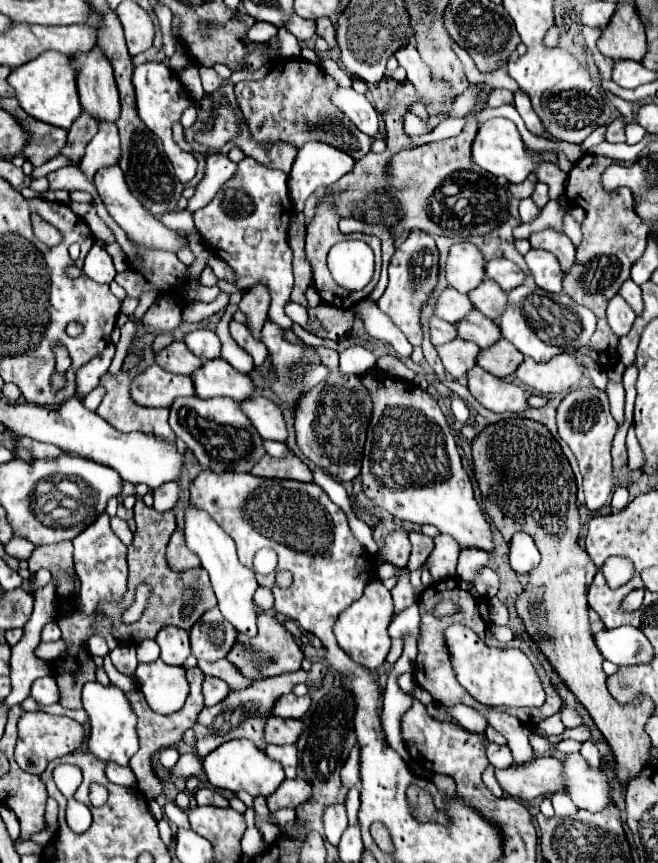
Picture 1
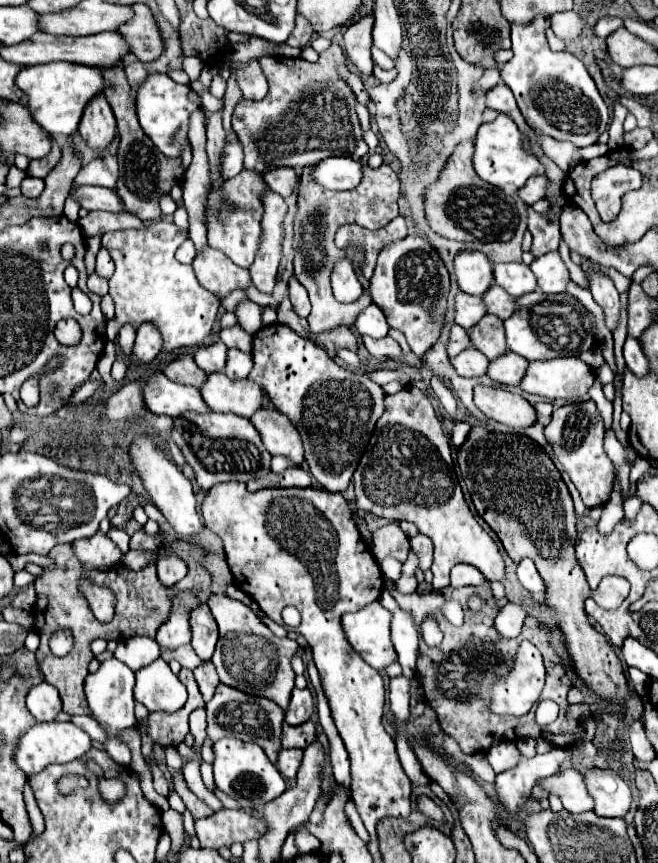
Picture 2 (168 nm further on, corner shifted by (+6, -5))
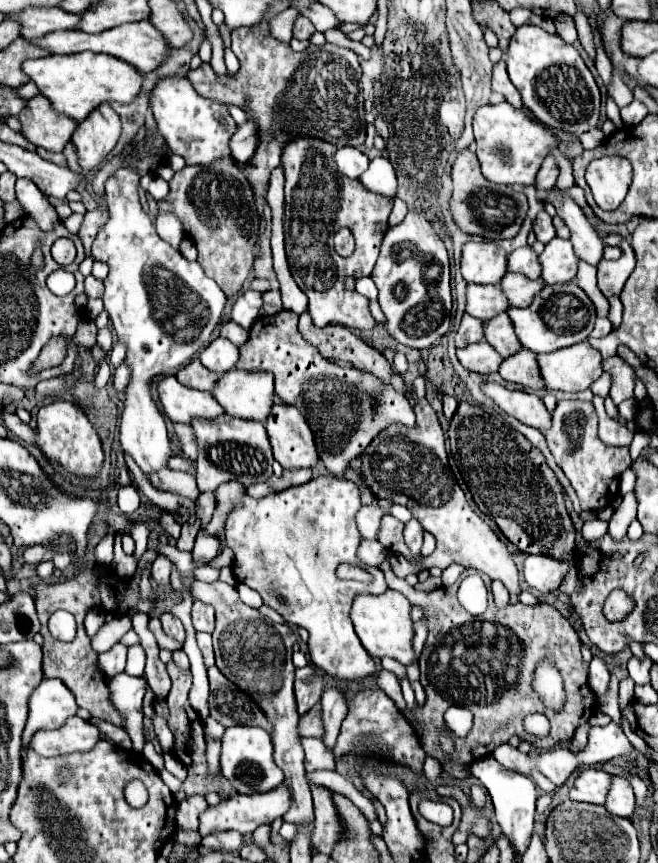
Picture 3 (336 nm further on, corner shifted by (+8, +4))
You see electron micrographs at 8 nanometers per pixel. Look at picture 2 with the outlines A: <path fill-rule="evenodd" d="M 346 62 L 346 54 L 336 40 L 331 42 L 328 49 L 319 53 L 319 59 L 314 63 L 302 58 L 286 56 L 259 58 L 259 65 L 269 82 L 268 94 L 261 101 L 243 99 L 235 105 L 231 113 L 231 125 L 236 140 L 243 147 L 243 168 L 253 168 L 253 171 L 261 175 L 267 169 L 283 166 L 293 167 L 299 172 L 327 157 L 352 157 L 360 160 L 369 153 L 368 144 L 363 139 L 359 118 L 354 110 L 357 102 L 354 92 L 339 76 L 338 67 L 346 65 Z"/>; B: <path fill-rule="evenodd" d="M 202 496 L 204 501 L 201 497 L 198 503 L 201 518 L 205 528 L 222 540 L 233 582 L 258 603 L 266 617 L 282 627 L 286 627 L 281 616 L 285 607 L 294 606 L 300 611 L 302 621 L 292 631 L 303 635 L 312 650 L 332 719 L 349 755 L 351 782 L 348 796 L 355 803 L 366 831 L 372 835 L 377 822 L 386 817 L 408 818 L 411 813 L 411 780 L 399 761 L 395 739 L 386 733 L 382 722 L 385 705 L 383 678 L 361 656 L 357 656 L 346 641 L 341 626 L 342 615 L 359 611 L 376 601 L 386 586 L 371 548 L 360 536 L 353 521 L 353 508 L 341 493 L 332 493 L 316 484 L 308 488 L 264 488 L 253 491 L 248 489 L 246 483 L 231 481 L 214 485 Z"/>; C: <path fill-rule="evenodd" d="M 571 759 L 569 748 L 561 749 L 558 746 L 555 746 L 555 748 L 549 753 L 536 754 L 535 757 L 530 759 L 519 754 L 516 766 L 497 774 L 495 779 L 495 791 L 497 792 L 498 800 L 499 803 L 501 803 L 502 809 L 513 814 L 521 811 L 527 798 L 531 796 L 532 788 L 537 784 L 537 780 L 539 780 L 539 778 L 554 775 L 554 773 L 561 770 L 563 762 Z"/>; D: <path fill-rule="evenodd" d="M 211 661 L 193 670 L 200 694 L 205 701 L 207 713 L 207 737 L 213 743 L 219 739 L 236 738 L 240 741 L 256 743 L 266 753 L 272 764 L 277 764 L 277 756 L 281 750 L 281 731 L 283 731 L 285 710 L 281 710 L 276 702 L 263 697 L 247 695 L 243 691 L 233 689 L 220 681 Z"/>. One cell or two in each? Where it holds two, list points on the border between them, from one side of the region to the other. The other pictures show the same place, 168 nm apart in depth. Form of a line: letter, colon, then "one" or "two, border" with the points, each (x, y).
A: one
B: one
C: one
D: two, border (220, 681), (211, 698), (205, 702)

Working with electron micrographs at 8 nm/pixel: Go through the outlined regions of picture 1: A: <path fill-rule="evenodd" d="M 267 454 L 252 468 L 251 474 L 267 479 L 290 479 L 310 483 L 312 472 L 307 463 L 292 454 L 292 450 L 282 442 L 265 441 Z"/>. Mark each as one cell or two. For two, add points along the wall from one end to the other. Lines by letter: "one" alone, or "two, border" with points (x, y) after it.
A: two, border (267, 454), (274, 457), (291, 454)

